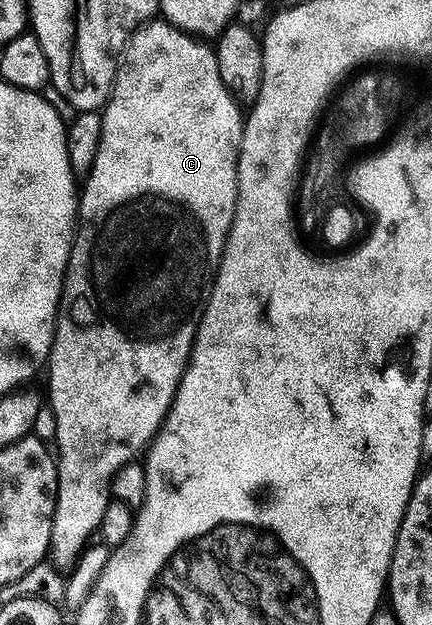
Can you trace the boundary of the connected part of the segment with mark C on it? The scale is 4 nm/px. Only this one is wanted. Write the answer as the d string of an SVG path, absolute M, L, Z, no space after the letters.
M152 20L139 27L134 34L131 35L126 47L125 53L121 58L121 65L115 72L115 86L111 90L111 96L107 99L107 105L101 111L103 119L103 131L99 137L99 148L97 156L94 160L94 166L91 173L86 175L84 184L81 186L81 193L78 195L79 212L77 215L77 233L75 235L75 244L71 247L71 262L67 266L67 276L63 288L63 300L61 309L57 319L55 328L55 339L51 345L51 356L49 359L49 370L51 366L51 410L55 413L55 442L59 445L57 449L57 465L59 467L59 491L57 492L57 501L55 502L55 515L53 516L53 528L51 529L51 548L49 551L49 561L56 570L66 572L71 570L79 562L79 557L83 554L83 549L87 546L87 541L91 537L96 537L97 531L102 524L102 517L105 516L105 510L111 493L111 478L118 472L126 462L136 461L150 447L154 437L159 433L159 427L167 421L167 413L171 411L171 405L175 399L177 388L181 384L183 374L187 370L187 364L191 361L191 349L195 343L195 333L199 331L199 322L203 318L203 313L207 307L207 301L211 295L211 289L215 286L215 278L219 275L219 261L223 258L223 249L227 247L227 237L230 236L237 217L237 207L241 202L239 193L239 179L241 171L239 168L239 146L243 143L243 127L245 125L245 114L241 109L240 103L227 85L221 80L221 68L219 61L212 49L206 41L200 40L184 30L177 29L166 20Z

